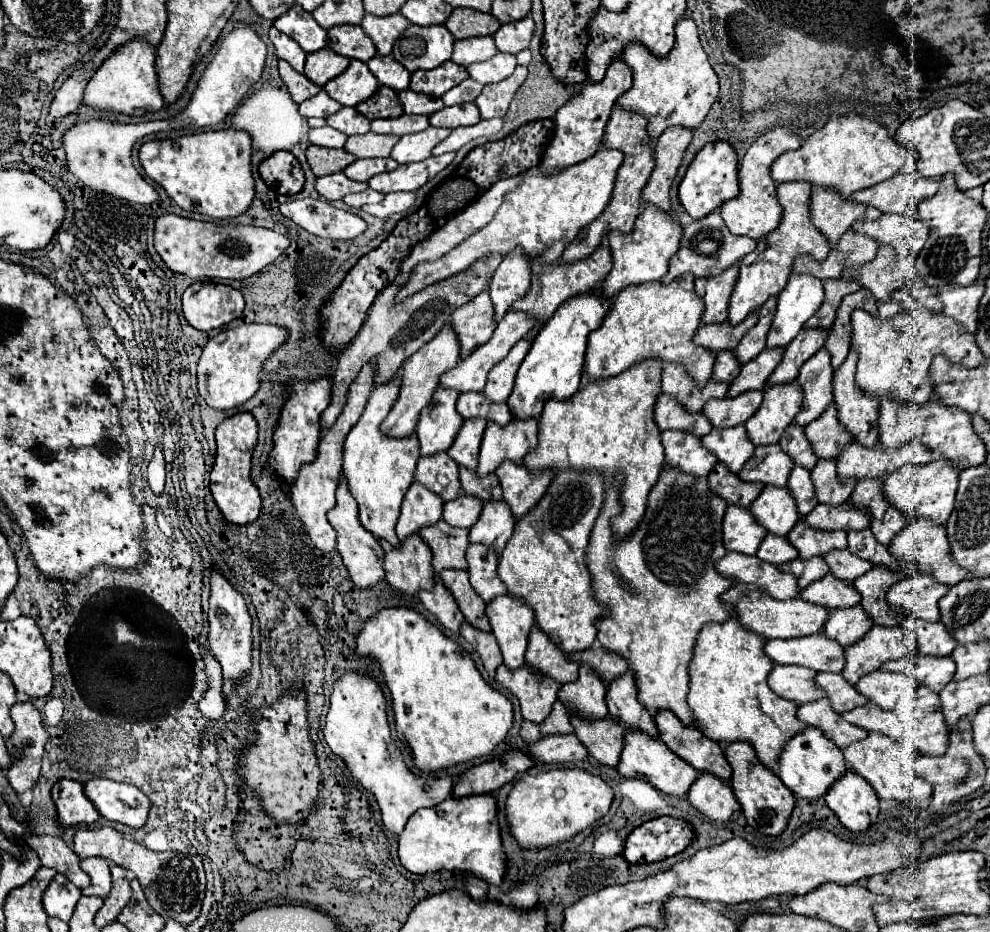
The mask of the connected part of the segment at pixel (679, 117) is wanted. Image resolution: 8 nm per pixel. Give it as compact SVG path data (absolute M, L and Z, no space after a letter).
M682 17L676 23L676 43L668 57L658 59L640 43L632 43L628 45L628 49L624 49L622 59L632 69L634 81L628 93L624 93L620 101L616 101L616 105L624 111L646 117L646 131L652 139L658 139L674 123L686 129L696 129L706 119L712 103L718 97L718 75L708 63L694 21L688 17Z

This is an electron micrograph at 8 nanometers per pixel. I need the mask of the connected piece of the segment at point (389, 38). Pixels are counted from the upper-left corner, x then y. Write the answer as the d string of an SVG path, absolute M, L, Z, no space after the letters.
M400 13L396 15L386 15L386 17L376 17L376 15L364 15L360 27L364 33L374 41L378 55L390 55L394 41L400 37L400 33L410 25L406 17Z

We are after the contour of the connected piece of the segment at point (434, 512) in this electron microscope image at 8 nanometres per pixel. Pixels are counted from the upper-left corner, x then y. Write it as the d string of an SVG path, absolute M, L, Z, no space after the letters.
M412 485L402 501L402 513L396 523L398 539L404 541L406 537L418 533L422 527L436 525L442 519L442 501L436 493L430 493L422 485Z

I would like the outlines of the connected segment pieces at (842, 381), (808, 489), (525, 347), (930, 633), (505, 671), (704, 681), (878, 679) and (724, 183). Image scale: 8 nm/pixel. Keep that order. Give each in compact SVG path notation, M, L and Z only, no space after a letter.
M850 351L846 361L834 371L832 389L834 403L838 409L840 425L852 435L860 445L876 445L876 409L880 403L872 397L866 397L854 383L856 371L856 351Z
M796 465L792 469L786 489L794 497L800 517L806 517L818 505L814 489L812 489L812 481L810 481L810 471L808 469L800 469L800 465Z
M520 339L510 349L510 353L492 367L492 371L488 375L488 383L484 387L484 397L490 403L504 403L510 397L516 371L520 367L520 363L524 361L524 357L528 355L528 351L530 351L530 343L526 339Z
M908 617L902 623L904 629L912 631L918 639L918 653L922 655L936 655L936 657L948 657L952 649L956 647L956 641L944 633L944 625L940 623L928 623L920 621L916 617Z
M500 665L500 669L496 671L496 681L520 701L524 719L532 723L542 723L548 717L560 689L556 681L536 681L536 673L532 673L528 665L516 671Z
M728 619L724 623L708 623L704 625L704 629L698 635L696 641L696 649L694 649L694 657L690 663L690 693L688 693L688 705L692 709L694 715L694 723L698 725L698 729L712 741L720 743L720 745L730 745L736 741L746 741L754 747L758 761L770 769L776 771L778 767L778 759L786 747L786 743L802 733L806 729L806 725L800 725L800 721L796 721L796 703L784 701L782 697L778 697L766 683L766 677L772 669L772 661L764 655L764 641L760 635L744 629L738 619Z
M886 671L868 673L856 683L856 689L870 703L876 703L880 709L886 711L890 711L898 699L914 697L916 687L918 683L914 677L908 677L904 673L886 673Z
M708 143L692 161L692 165L688 167L680 189L678 189L678 197L682 207L686 209L686 213L692 219L702 219L704 215L716 211L718 207L722 207L722 203L726 203L728 199L734 199L738 195L738 157L734 153L734 149L728 143Z

